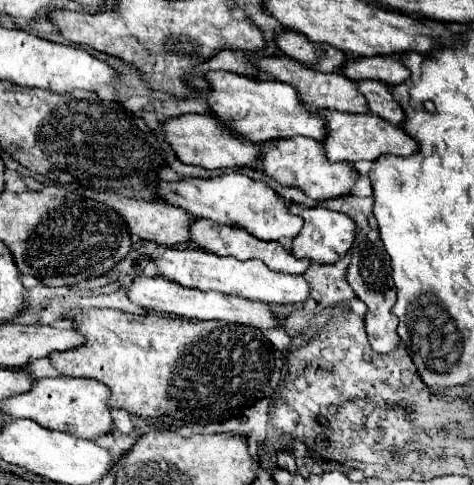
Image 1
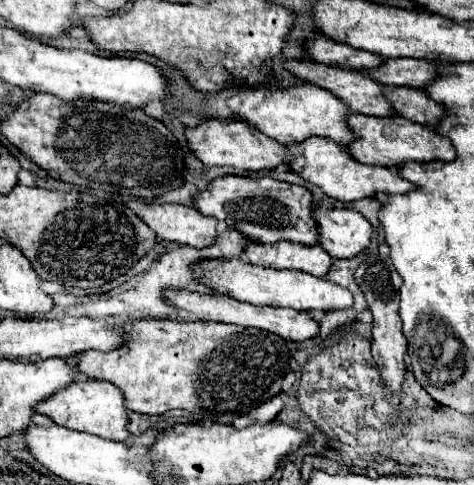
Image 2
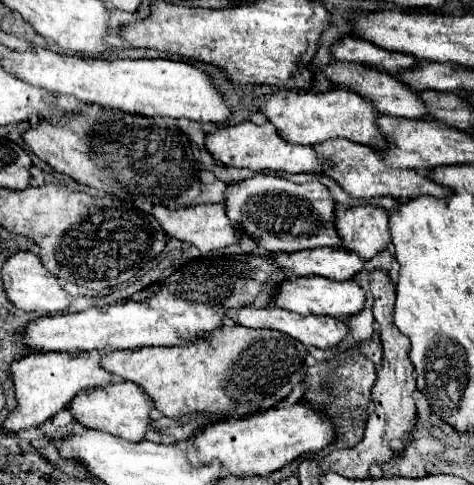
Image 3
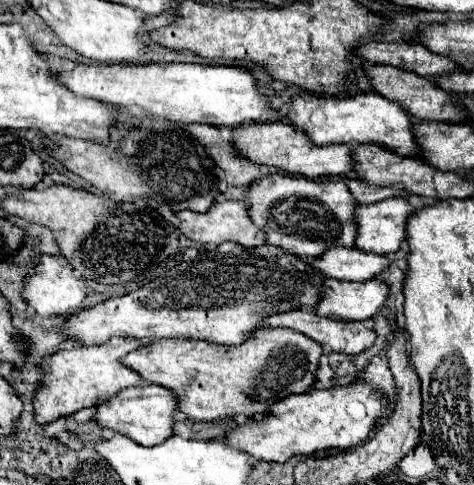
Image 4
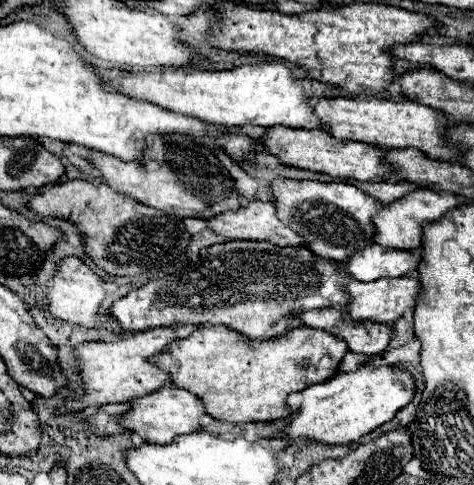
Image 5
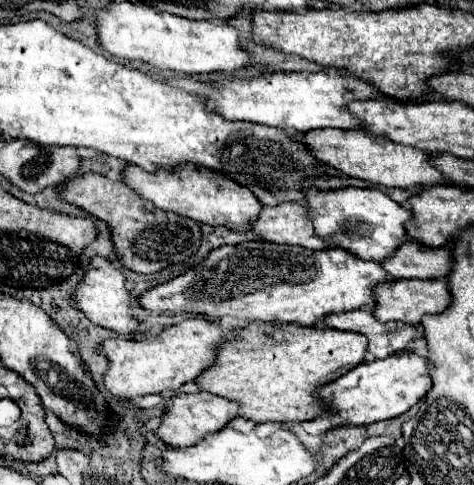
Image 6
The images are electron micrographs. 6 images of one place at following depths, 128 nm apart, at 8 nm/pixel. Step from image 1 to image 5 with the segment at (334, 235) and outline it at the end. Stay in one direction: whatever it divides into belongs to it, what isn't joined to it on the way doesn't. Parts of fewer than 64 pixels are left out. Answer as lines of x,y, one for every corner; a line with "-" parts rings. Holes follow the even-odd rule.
418,188
414,192
410,192
404,198
394,200
392,204
384,204
374,220
374,228
376,228
376,236
374,236
374,244
380,244
384,248
400,248
400,250
410,250
410,248
420,248
422,242
422,224
424,222
432,222
438,220
440,216
444,216
446,212
450,212
452,208
458,206
458,198
454,194
446,194
446,192
432,192
428,188

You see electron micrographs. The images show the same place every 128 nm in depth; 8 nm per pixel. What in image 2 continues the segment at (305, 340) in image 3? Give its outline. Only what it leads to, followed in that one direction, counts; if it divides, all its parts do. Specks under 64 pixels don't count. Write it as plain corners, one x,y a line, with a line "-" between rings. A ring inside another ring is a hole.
166,288
164,292
164,300
178,308
178,310
186,310
202,320
212,320
212,322
228,322
228,324
238,324
238,326
254,326
254,328
262,328
268,330
272,334
278,334
286,340
292,342
302,342
308,340
312,336
318,334
318,322
308,316
306,312
296,312
292,308
274,308
274,306
252,306
246,302
238,302
230,296
200,296
200,292
188,292
188,290
180,290
180,288

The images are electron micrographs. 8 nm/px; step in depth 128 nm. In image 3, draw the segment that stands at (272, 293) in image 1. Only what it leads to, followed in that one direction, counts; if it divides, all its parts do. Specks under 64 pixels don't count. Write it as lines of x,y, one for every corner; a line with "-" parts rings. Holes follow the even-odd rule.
300,276
300,278
288,278
284,284
280,284
280,292
276,292
276,300
272,300
278,308
308,316
308,314
318,314
318,316
332,316
332,318
342,318
346,320
352,314
358,314
364,308
364,292
354,280
346,282
336,282
328,280
322,276

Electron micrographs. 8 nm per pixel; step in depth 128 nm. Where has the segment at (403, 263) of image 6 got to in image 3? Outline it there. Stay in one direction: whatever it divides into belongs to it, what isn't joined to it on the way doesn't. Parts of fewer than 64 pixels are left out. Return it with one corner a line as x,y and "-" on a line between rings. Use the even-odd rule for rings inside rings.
314,248
296,254
276,252
270,254
270,260
276,260
276,264
280,264
290,278
314,274
332,280
350,280
364,268
364,260
344,248

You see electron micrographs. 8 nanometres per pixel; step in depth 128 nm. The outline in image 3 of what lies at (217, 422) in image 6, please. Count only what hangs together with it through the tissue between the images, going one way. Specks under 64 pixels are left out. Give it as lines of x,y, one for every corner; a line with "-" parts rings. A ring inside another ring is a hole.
114,382
114,384
106,384
104,388
88,388
76,394
76,400
68,404
68,410
72,412
72,418
86,428
110,432
128,442
140,442
148,432
148,424
150,424
148,412
152,410
152,402
136,384

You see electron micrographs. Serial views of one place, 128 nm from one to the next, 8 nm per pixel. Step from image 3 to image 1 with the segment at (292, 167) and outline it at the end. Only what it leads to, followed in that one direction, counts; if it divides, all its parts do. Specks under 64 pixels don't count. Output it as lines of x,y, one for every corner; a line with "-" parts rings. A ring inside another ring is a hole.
182,114
176,118
166,118
162,122
162,130
176,158
184,164
194,164
202,168
244,168
254,166
260,154
258,144
252,144
250,140
232,134
210,114

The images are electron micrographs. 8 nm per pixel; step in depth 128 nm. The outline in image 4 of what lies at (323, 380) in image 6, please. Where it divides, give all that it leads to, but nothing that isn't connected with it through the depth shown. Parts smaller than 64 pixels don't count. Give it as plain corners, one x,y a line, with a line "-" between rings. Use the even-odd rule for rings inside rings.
256,328
256,332
252,332
252,336
248,336
248,340
240,346
220,346
200,340
162,338
146,344
144,348
138,348
136,352
130,352
120,362
138,372
146,382
172,390
176,396
176,406
186,418
194,422
212,422
224,416
230,418
234,414
244,414
248,418
256,414
266,414
276,400
290,394
306,392
314,384
314,374
320,356
322,346
296,330

